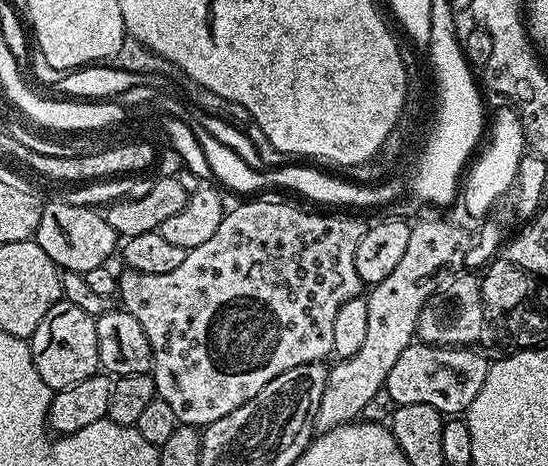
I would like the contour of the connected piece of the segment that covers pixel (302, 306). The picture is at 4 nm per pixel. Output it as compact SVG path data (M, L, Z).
M260 196L255 200L244 200L241 206L236 206L225 213L222 224L214 231L210 240L198 244L198 248L188 251L186 260L174 268L174 272L154 272L143 274L137 270L125 269L120 278L119 305L138 324L142 324L142 332L146 332L146 340L150 340L152 349L151 375L156 385L156 397L166 400L174 411L177 423L185 426L203 428L214 420L222 420L222 416L230 416L234 408L242 408L246 400L254 400L274 376L282 376L282 372L290 372L290 368L298 368L302 364L311 362L324 362L327 354L334 351L334 319L338 310L346 300L357 297L361 293L362 283L358 276L358 268L354 268L354 248L358 248L358 240L362 240L366 229L365 223L356 218L343 218L340 212L320 212L315 214L312 210L303 210L292 202L267 202L267 197Z

